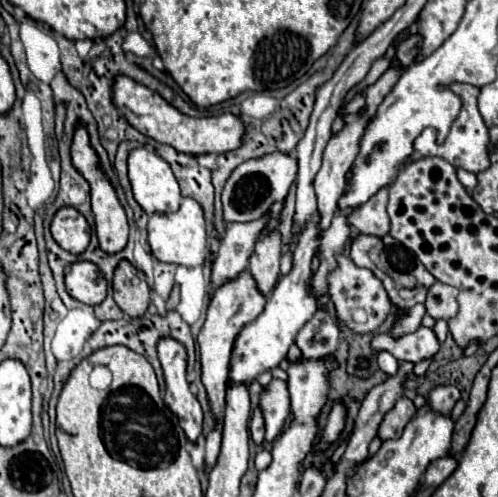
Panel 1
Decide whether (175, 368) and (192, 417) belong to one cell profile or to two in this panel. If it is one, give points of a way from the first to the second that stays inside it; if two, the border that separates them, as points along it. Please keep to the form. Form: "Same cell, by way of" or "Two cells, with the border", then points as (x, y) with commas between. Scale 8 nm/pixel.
Same cell, by way of (180, 374), (189, 416)

